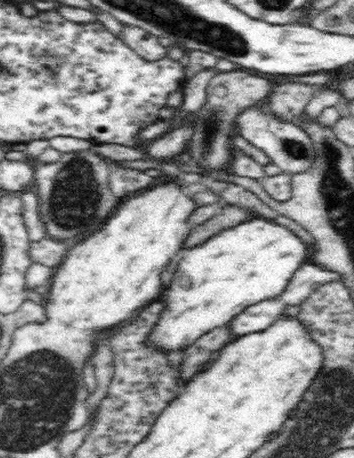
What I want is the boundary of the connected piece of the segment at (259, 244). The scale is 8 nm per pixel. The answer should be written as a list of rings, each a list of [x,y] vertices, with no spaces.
[[[258,216],[221,231],[202,245],[187,248],[171,284],[161,295],[159,301],[165,310],[149,341],[170,352],[182,350],[211,329],[230,323],[246,308],[280,299],[294,273],[310,262],[307,250],[306,242],[288,227]]]

